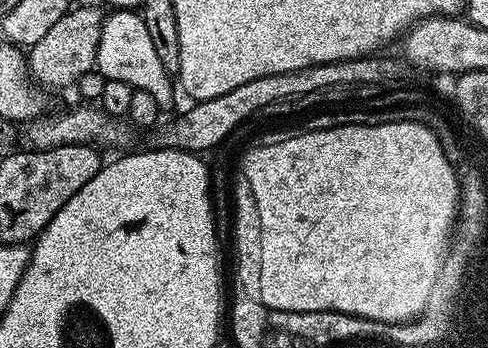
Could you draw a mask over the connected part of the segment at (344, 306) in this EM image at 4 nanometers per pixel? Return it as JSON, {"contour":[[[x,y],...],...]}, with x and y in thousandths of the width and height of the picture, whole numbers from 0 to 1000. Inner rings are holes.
{"contour":[[[816,348],[777,353],[775,362],[758,359],[709,359],[693,362],[668,374],[615,376],[609,394],[582,394],[576,405],[557,405],[551,417],[529,411],[518,451],[508,451],[508,520],[518,520],[525,543],[527,572],[537,572],[537,612],[547,618],[543,649],[545,684],[541,704],[541,876],[555,894],[693,894],[695,899],[715,899],[717,905],[748,908],[762,920],[766,911],[836,911],[840,894],[857,894],[867,902],[877,888],[877,862],[883,859],[885,796],[891,793],[891,773],[902,750],[906,724],[906,687],[916,670],[926,670],[930,658],[930,609],[943,595],[945,511],[926,477],[928,454],[908,434],[908,417],[895,394],[891,371],[871,359],[865,348]]]}

